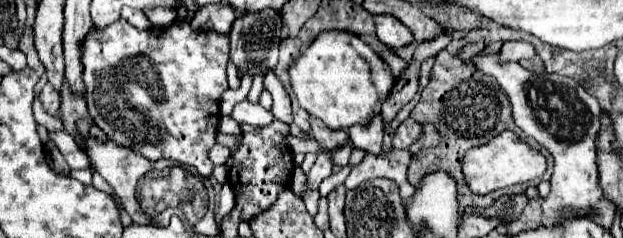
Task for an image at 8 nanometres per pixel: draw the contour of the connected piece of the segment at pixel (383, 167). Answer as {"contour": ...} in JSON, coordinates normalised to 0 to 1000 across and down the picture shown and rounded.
{"contour":[[[628,630],[612,647],[589,647],[579,689],[563,706],[563,731],[554,765],[557,790],[573,790],[579,765],[596,748],[628,748],[644,782],[644,824],[648,857],[660,849],[666,790],[653,765],[653,639],[650,630]]]}

